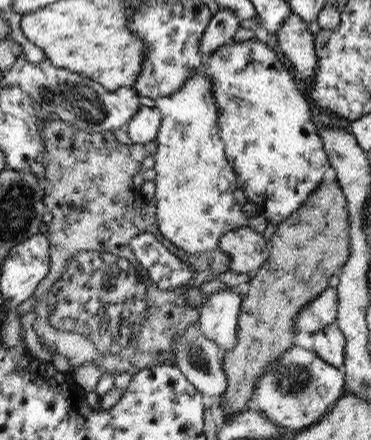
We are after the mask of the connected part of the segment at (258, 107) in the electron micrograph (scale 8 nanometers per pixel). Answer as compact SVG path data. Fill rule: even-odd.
M256 38L223 44L205 58L203 66L202 73L213 86L215 103L220 111L220 131L226 144L227 159L234 166L238 178L236 184L242 188L248 200L256 204L256 210L262 212L256 214L264 216L267 222L280 224L314 194L330 166L328 154L322 148L321 136L318 136L312 124L311 104L302 92L298 92L296 82L278 60L276 52L268 50Z

